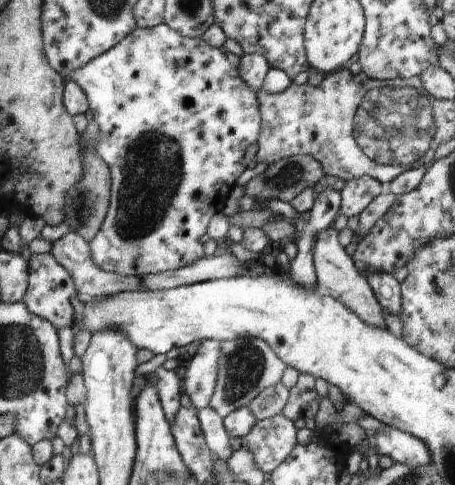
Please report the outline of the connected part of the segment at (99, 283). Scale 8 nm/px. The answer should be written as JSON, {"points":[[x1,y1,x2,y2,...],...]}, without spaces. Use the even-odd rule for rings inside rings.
{"points":[[71,231,54,243,51,253,59,260,74,278,77,285,78,298,84,304,93,301,97,297,109,297,124,291,144,291,142,278,139,276,122,276,100,270,94,263,90,254,90,244,77,232]]}

